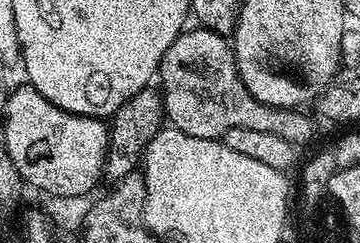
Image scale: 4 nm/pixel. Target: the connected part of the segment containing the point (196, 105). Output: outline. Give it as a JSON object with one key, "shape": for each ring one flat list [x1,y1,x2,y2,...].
{"shape":[[189,27,181,32,179,38,170,46,170,50,166,50,166,54,160,59,158,91,164,97,164,115,167,123,182,130,182,134,190,134,194,138,220,140,228,128,238,126,242,126,245,130,262,130,265,134,278,134,278,138,286,138,286,142,297,146,303,146,312,136,312,120,308,116,303,116,305,114,303,111,271,108,258,102,254,94,246,90,236,69,236,55,232,52,229,37,211,32,208,28]]}

